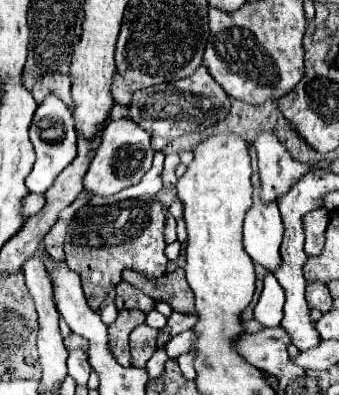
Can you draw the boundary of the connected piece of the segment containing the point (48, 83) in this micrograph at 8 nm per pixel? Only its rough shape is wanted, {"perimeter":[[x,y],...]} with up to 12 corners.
{"perimeter":[[42,75],[32,85],[32,95],[38,103],[48,93],[60,99],[70,99],[68,75]]}

